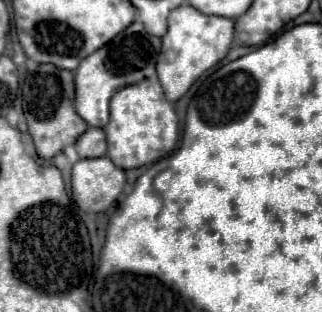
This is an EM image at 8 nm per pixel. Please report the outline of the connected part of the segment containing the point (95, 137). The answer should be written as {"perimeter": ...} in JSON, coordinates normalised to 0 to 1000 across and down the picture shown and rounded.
{"perimeter":[[[273,410],[230,462],[248,506],[304,506],[329,494],[329,436],[317,410]]]}

